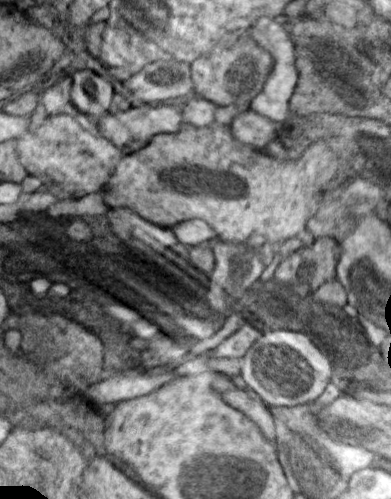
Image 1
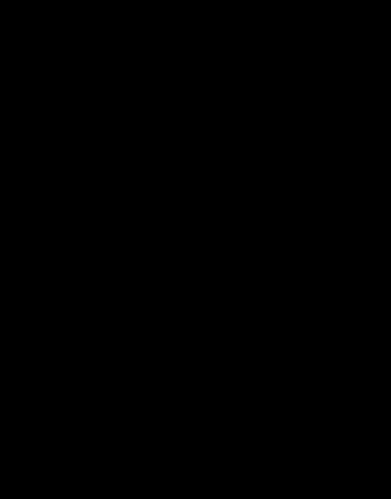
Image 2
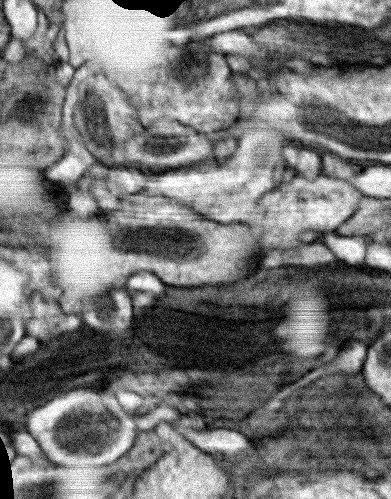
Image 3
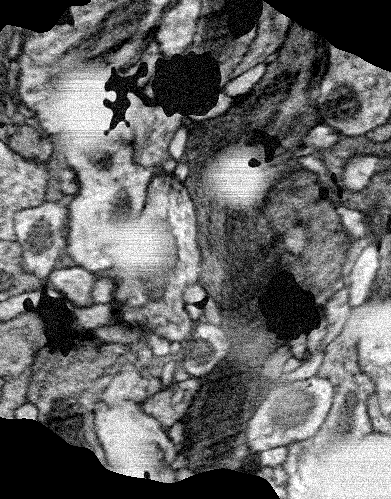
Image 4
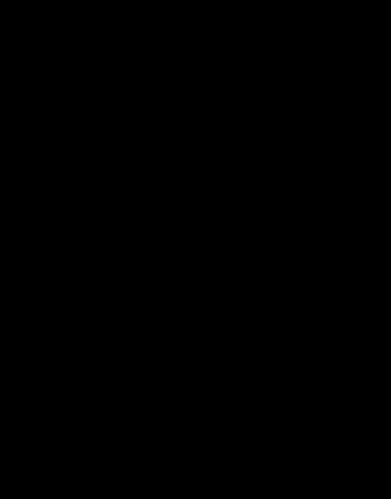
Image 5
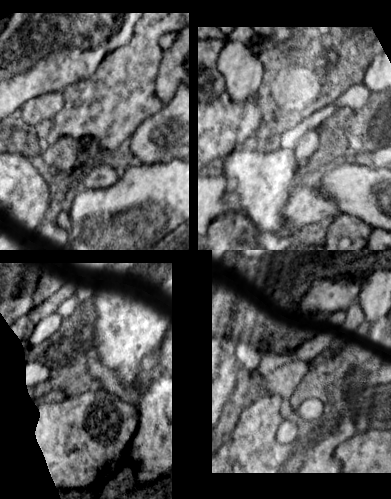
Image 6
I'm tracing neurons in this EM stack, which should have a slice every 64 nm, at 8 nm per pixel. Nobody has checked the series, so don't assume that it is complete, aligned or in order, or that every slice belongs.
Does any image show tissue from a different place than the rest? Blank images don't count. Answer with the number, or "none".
none

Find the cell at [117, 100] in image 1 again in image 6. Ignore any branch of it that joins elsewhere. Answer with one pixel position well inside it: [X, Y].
[99, 177]

